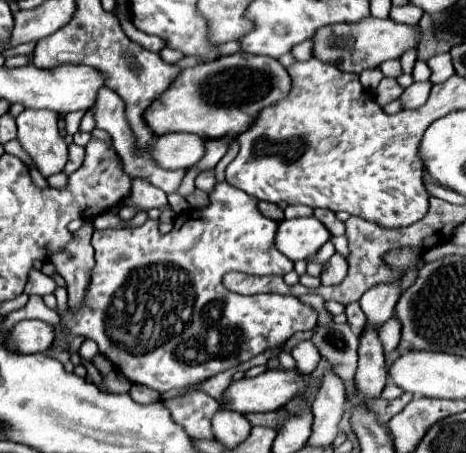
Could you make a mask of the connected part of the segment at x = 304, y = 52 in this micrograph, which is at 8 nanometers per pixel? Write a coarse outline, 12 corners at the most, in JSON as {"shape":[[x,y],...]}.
{"shape":[[311,39],[291,49],[297,61],[311,57]]}

